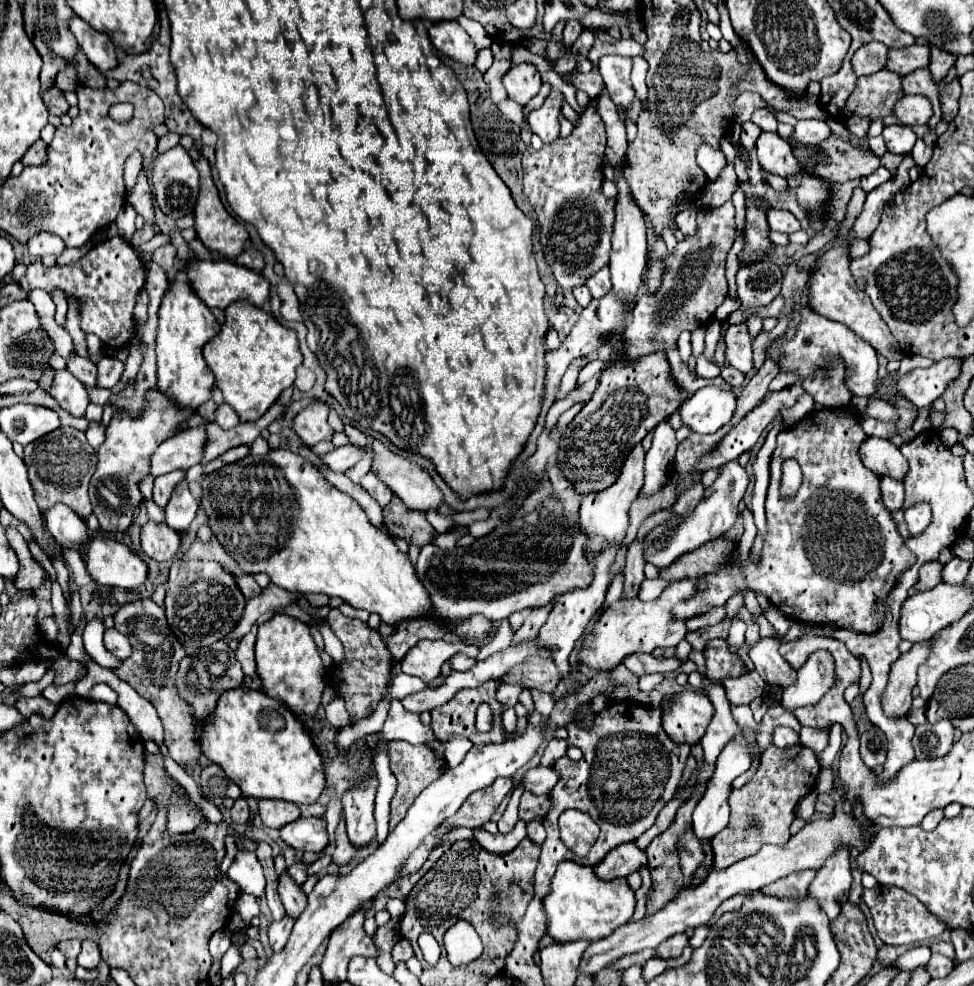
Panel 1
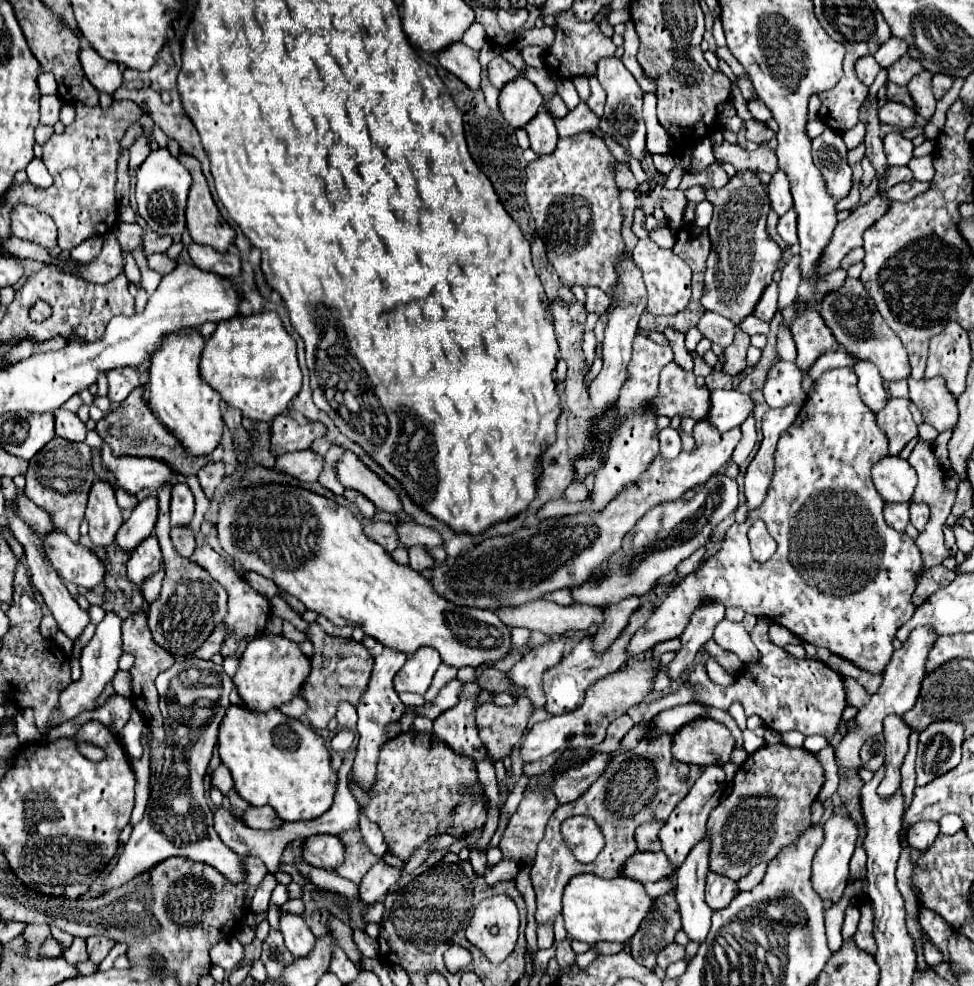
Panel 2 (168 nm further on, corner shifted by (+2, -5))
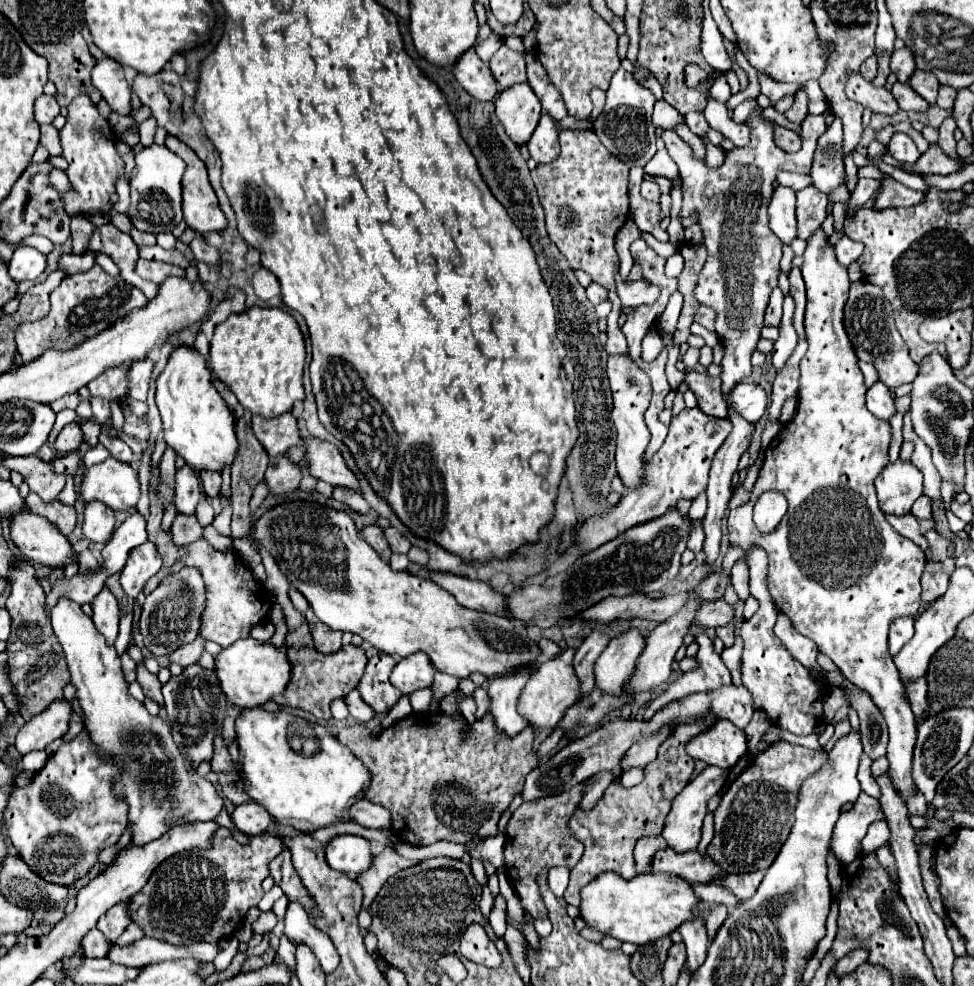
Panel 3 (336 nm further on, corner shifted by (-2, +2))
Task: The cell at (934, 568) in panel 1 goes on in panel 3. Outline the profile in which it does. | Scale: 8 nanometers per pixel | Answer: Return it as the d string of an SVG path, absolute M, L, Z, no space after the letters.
M954 558L942 562L928 562L922 574L922 602L938 600L948 588L948 576L954 570Z

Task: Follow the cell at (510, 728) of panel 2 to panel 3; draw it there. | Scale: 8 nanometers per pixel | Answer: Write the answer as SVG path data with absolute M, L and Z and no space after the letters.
M422 712L394 722L376 738L372 738L368 728L362 724L354 724L338 732L336 738L346 744L354 752L354 756L364 762L366 768L370 768L372 782L366 798L392 812L392 832L402 842L408 842L412 846L430 846L438 840L468 844L476 838L496 836L502 812L510 806L512 798L522 792L528 772L538 766L538 756L532 748L532 728L526 728L514 738L502 738L488 714L470 726L470 734L466 734L466 724L468 722L464 720L464 716L458 714L444 716Z

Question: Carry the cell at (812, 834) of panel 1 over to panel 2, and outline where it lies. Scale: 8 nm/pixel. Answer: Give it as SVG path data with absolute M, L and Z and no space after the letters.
M712 873L712 879L706 883L706 903L710 909L722 909L728 907L730 901L740 893L738 881L722 877L718 873Z

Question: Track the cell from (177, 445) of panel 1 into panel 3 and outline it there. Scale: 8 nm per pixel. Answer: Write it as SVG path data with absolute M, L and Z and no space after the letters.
M116 458L90 466L80 484L80 498L84 504L92 500L104 502L114 512L132 510L140 498L136 468Z

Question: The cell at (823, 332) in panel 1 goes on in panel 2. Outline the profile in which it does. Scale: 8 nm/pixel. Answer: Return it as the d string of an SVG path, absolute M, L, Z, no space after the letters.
M852 359L854 369L858 375L858 389L864 405L868 405L874 413L878 413L886 401L888 401L888 391L884 387L884 381L880 379L880 373L876 371L874 363L862 361L862 359Z

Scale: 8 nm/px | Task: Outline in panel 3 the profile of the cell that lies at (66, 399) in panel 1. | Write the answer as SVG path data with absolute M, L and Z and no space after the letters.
M70 422L62 428L62 432L58 434L58 438L54 442L56 456L66 456L68 452L78 452L80 444L82 444L82 430L76 422Z

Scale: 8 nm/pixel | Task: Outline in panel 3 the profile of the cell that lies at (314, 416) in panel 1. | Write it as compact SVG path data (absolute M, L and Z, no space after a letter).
M290 412L276 418L254 416L252 430L270 456L284 454L290 446L296 446L302 440L296 418Z

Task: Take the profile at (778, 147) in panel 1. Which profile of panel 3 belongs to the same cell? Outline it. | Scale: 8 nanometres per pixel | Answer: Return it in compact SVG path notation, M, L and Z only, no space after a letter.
M778 186L768 206L768 226L780 238L782 244L792 244L796 238L796 192L786 186Z

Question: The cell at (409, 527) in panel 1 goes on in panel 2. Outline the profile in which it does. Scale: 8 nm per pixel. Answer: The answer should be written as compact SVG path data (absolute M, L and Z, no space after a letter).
M374 521L372 525L364 527L364 533L376 541L378 545L382 545L386 551L394 551L396 547L402 547L398 533L396 533L396 523L386 523L386 521Z

